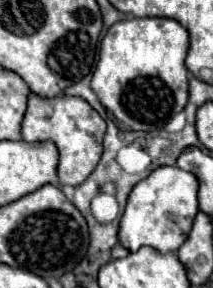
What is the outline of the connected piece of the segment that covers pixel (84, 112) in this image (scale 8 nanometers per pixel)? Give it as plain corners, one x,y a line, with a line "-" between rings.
35,93
27,99
27,111
23,117
21,137
29,143
33,141
53,141
59,149
59,183
61,185
81,185
91,171
97,167
103,153
103,135
105,119
81,97
57,95
57,97
39,97

